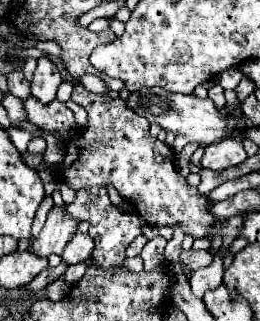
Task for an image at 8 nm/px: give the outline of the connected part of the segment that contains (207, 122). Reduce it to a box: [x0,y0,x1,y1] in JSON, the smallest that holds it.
[126,87,230,153]

